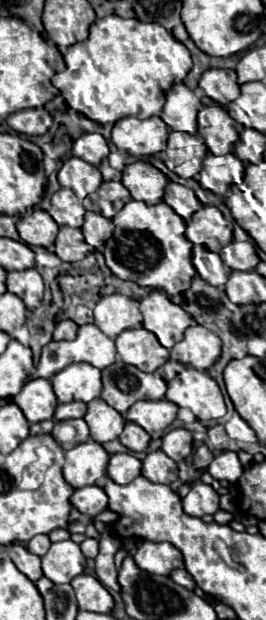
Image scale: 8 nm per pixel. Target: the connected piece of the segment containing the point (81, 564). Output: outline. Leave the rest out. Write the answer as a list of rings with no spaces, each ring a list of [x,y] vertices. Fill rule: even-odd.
[[[73,540],[51,544],[49,552],[41,558],[41,562],[43,562],[43,574],[55,584],[71,582],[85,570],[85,556],[79,544],[75,544]]]

